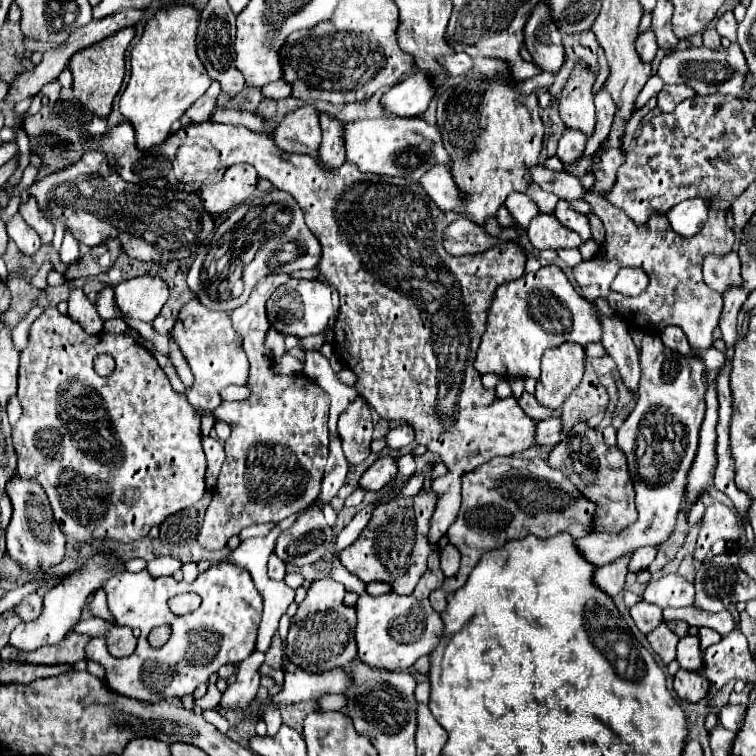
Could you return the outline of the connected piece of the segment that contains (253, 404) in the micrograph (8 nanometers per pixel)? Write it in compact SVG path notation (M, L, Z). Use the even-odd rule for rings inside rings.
M268 275L264 277L252 291L246 305L234 309L230 313L232 327L240 333L244 351L250 361L250 377L248 377L248 389L250 397L244 401L232 401L222 403L214 409L214 417L218 421L226 421L232 427L230 437L226 439L226 445L222 445L218 439L202 437L204 453L208 459L206 469L206 489L212 491L214 483L214 495L212 503L206 509L204 523L198 535L198 543L208 551L220 551L226 547L228 539L232 535L238 535L244 527L254 523L278 523L302 509L306 509L320 493L320 481L324 475L324 465L328 457L328 409L330 409L330 397L324 389L320 389L310 377L298 373L298 375L278 375L272 369L272 357L264 351L264 341L268 331L272 329L268 315L266 315L266 299L274 293L276 287L288 281L290 275Z

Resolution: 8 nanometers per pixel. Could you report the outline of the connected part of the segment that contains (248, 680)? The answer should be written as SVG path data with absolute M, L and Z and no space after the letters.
M254 651L250 657L246 657L242 663L238 663L236 669L236 683L230 685L220 701L220 707L246 707L250 699L256 697L256 691L260 687L260 665L264 663L264 653Z

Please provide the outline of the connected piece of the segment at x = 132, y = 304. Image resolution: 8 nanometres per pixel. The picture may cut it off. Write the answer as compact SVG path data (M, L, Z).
M134 277L116 285L114 293L122 317L150 323L168 299L168 285L160 277Z

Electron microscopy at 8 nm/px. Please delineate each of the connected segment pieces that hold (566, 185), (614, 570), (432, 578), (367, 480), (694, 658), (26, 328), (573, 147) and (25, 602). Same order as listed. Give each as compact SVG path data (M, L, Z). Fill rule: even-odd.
M538 163L538 165L530 167L530 175L544 191L550 191L564 201L584 197L584 189L582 189L580 181L576 177L568 175L566 171L550 171L542 163Z
M626 555L626 559L618 559L618 563L610 563L600 567L594 573L594 579L598 583L598 587L602 587L608 595L618 595L624 589L624 579L626 579L626 565L630 561L630 555Z
M438 553L430 555L430 563L428 563L428 571L420 577L416 589L414 589L414 597L416 599L428 599L428 595L438 589L444 581L444 573L440 569L440 561L438 561Z
M390 455L386 457L378 457L368 471L362 475L360 479L360 487L364 487L366 491L382 491L390 481L394 481L398 475L398 465L396 459L392 459Z
M689 635L681 638L678 642L678 655L676 655L680 667L694 671L694 667L702 667L700 657L700 639L691 638Z
M34 307L30 313L26 313L26 317L12 329L12 343L18 351L22 351L22 347L28 345L28 333L30 333L30 325L40 317L40 313L44 313L44 307Z
M566 127L562 139L558 141L558 157L562 163L578 159L582 155L582 147L586 143L586 135L580 129L570 129Z
M32 593L28 597L24 597L16 607L14 607L16 615L22 619L22 621L30 621L34 617L38 617L42 613L42 597L38 593Z

